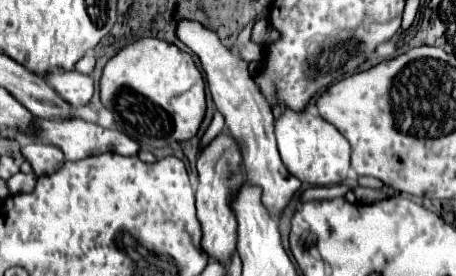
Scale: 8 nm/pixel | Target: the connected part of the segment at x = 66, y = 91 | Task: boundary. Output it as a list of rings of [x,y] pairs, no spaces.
[[[60,67],[50,69],[44,79],[56,89],[62,99],[66,99],[72,107],[86,105],[94,93],[94,83],[88,75],[76,71],[62,71]]]

